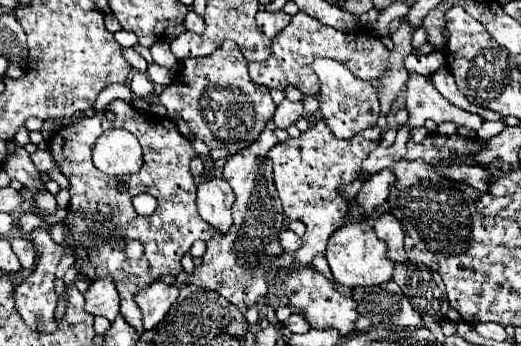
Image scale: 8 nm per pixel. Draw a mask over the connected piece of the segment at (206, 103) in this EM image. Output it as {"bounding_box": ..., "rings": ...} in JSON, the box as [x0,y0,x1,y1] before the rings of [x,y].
{"bounding_box":[152,40,276,154],"rings":[[[224,40],[220,50],[210,56],[184,60],[178,78],[162,94],[154,96],[152,102],[164,106],[170,120],[186,120],[196,138],[210,150],[226,148],[232,154],[250,146],[276,112],[270,90],[252,84],[248,78],[248,62],[232,40]]]}

